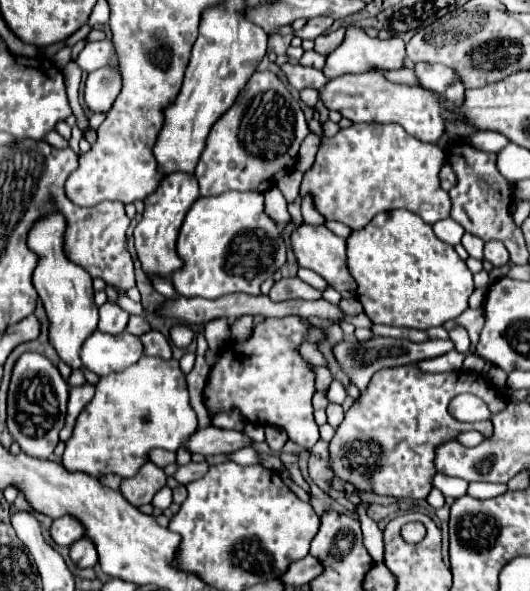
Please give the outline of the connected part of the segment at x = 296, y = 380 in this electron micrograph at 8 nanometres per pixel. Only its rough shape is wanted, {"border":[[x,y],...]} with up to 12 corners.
{"border":[[262,319],[222,347],[210,413],[240,409],[312,449],[314,373],[298,353],[322,333]]}

